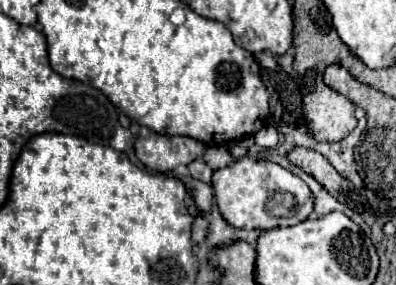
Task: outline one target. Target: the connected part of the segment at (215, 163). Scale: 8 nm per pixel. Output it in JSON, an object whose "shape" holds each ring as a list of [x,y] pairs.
{"shape":[[[208,148],[206,154],[204,154],[204,160],[212,170],[220,170],[220,168],[226,168],[226,166],[232,164],[230,152],[228,150],[220,150],[220,148]]]}

